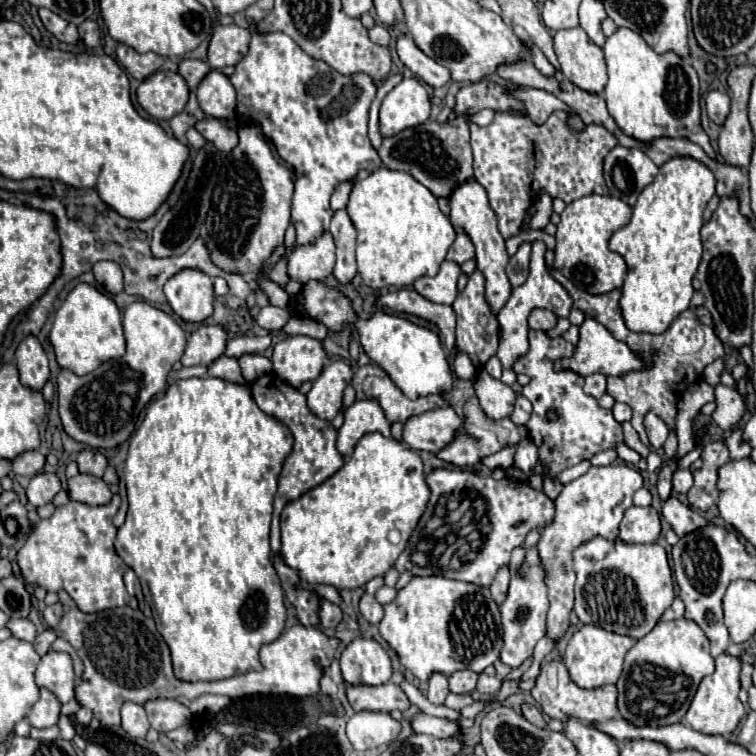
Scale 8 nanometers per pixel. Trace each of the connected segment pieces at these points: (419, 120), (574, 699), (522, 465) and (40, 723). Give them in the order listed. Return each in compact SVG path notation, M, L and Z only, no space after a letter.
M404 78L380 106L380 134L394 136L404 128L424 124L430 118L430 96L418 78Z
M552 660L552 662L542 664L542 670L540 670L530 694L540 704L540 708L544 710L546 716L562 720L562 722L568 716L576 716L580 722L586 720L590 724L598 724L598 722L606 722L606 720L612 720L618 716L616 686L600 686L594 690L584 690L572 682L564 662L560 662L560 660Z
M524 438L518 446L516 446L516 456L514 456L514 466L518 466L520 470L528 472L534 468L534 464L538 462L538 448L530 438Z
M40 688L40 700L32 706L32 712L28 716L30 724L34 728L50 728L50 726L56 726L58 724L58 718L60 718L60 702L58 698L48 692L46 688Z

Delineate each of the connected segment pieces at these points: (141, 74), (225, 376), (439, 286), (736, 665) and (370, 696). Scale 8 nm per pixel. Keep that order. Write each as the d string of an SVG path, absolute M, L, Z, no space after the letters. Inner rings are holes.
M118 44L116 56L118 56L118 62L126 68L126 72L132 74L138 80L144 80L150 74L158 72L164 64L164 58L160 54L154 54L154 52L140 54L140 52L136 52L134 48L130 48L126 44Z
M222 356L222 358L218 358L216 362L212 362L212 364L210 364L210 376L222 378L222 380L230 380L230 382L246 384L244 378L242 378L242 374L240 374L238 360L232 358L232 356Z
M444 260L440 272L436 276L424 276L414 282L414 288L424 298L438 302L438 304L452 304L456 300L456 282L460 276L460 266L456 262Z
M720 654L716 658L716 672L702 678L696 696L684 716L686 724L690 724L694 730L704 732L704 734L716 734L716 736L730 736L736 728L738 722L742 720L744 706L738 700L738 692L740 692L740 670L742 670L742 662L738 656L730 656L730 654Z
M344 682L346 696L350 706L358 710L378 710L378 712L392 712L392 710L406 710L410 706L406 694L400 690L400 686L386 682L380 686L354 686Z

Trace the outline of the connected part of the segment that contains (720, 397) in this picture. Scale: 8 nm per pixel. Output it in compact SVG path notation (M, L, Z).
M722 382L716 384L716 404L718 408L714 410L712 418L722 430L732 430L746 410L742 396L736 390L724 386Z

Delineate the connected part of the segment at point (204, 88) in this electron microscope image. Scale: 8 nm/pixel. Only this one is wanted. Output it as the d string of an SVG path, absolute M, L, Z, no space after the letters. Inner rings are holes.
M210 70L198 84L196 94L206 116L216 116L218 120L236 116L236 92L230 78L220 70Z

